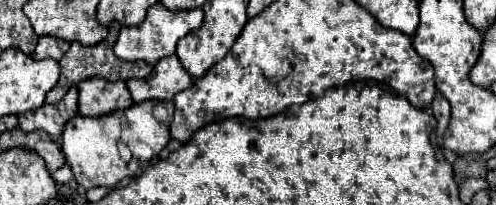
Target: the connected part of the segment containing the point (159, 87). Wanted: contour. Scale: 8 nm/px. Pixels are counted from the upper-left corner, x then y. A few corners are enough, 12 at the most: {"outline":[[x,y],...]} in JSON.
{"outline":[[167,56],[149,78],[131,78],[133,102],[173,100],[193,84],[179,58]]}

